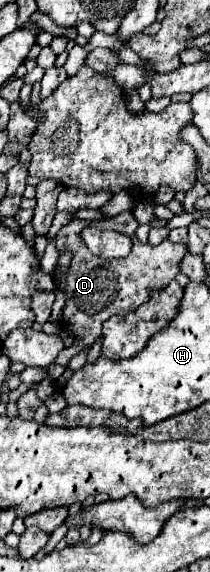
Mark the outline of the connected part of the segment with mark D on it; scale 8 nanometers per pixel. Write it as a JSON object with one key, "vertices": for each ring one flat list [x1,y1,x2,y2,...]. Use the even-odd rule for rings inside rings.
{"vertices":[[126,211,122,215,116,217,106,217,99,221,86,221,74,217,66,226,62,227,56,235,56,249,62,255,64,251,72,253,72,261,68,265,68,271,62,271,62,267,56,263,54,269,54,279,56,283,64,285,64,297,66,297,66,305,62,311,62,319,60,325,64,329,68,329,74,337,74,345,64,349,58,357,56,363,58,365,68,365,68,361,80,353,82,347,92,345,96,341,96,337,102,335,102,323,106,319,110,319,112,315,124,315,134,311,140,303,148,301,148,295,152,289,160,289,164,285,168,285,176,273,180,271,180,259,184,257,186,247,180,243,172,243,172,241,162,241,160,245,142,245,134,231,138,229,138,221,134,217,132,211],[94,225,100,229,114,229,126,235,132,235,134,239,134,247,132,253,128,257,122,259,100,259,96,255,92,255,88,251,88,247,84,247,80,232,87,226],[64,275,64,279,60,279]]}

